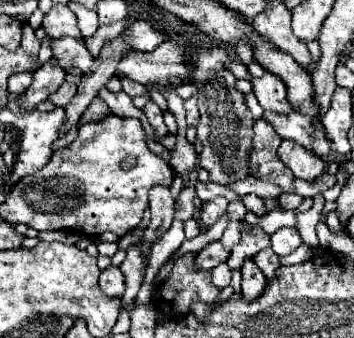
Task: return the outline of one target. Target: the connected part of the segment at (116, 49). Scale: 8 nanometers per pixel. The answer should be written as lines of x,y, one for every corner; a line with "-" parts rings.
118,36
116,40
104,44
102,52
98,58
94,58
94,64
90,68
88,74
82,76
82,82
78,84
78,94
72,98
72,104
66,106
68,112
68,126
60,132
60,136
64,136
72,126
78,124
82,112
88,108
88,104
96,98
96,92
108,82
108,78
112,78
116,74
116,66
118,66
118,58
130,50
128,44
124,44
124,36

